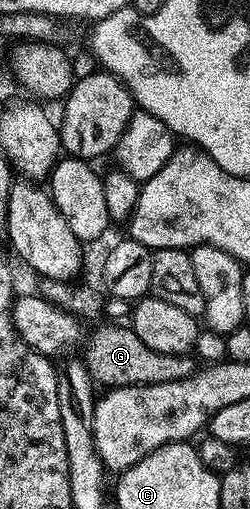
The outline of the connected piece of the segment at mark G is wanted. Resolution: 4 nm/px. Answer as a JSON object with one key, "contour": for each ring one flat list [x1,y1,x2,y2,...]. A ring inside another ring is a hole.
{"contour":[[97,324,92,334,83,342,84,354,82,360,88,368,97,386,115,387,117,385,153,385,168,383,174,379,184,379,196,372,198,365,191,356,166,355,162,351,154,351,154,347,146,347,138,335,127,324,102,325]]}

